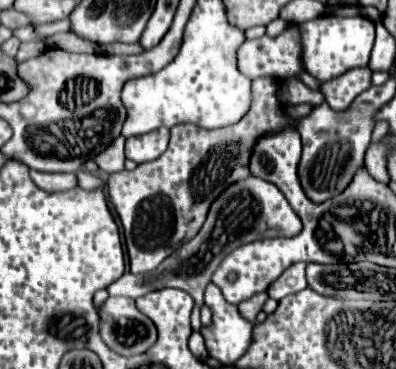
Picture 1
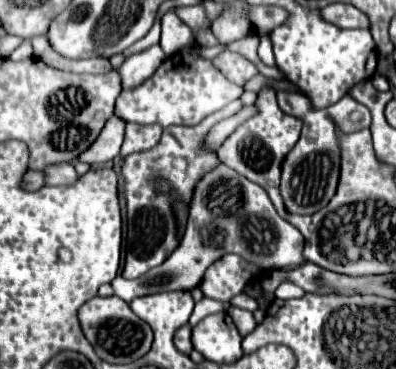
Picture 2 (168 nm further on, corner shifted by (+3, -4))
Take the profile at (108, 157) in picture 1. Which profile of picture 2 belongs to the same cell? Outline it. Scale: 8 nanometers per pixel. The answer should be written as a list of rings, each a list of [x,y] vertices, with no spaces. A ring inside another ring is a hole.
[[[111,116],[105,128],[101,130],[99,138],[83,154],[79,154],[77,160],[87,164],[103,164],[113,160],[121,150],[123,132],[125,132],[125,122],[117,116]]]

